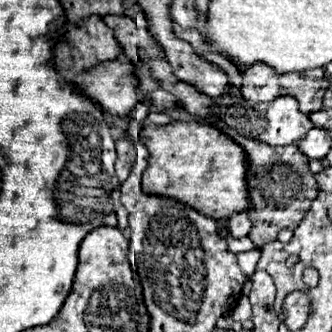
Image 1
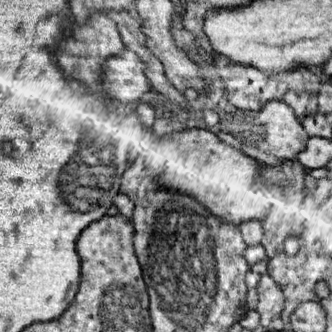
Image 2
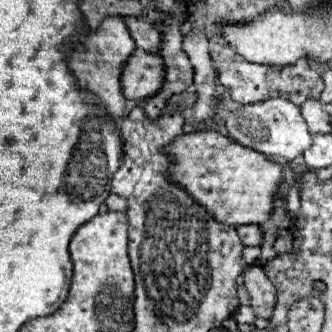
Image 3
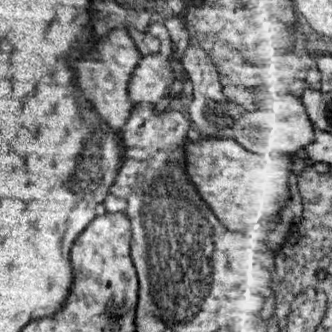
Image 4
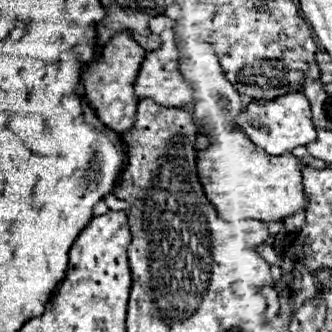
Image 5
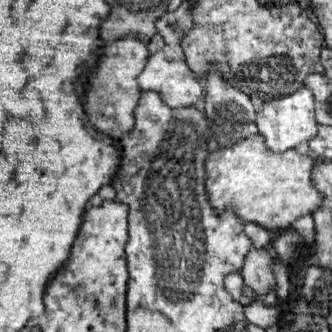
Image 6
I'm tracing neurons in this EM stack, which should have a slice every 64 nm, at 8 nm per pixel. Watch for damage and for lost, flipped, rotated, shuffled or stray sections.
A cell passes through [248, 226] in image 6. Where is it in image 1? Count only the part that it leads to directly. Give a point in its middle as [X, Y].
[240, 226]

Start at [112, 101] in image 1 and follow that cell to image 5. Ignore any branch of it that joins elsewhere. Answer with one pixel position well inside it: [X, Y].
[160, 79]

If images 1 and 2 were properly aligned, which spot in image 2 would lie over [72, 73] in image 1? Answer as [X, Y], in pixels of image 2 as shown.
[71, 63]

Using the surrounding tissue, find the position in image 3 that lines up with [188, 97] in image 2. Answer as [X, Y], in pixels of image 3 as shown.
[190, 97]

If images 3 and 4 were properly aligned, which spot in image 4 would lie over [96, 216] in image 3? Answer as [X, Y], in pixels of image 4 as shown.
[96, 219]

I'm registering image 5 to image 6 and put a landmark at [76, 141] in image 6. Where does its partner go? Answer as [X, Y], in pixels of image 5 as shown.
[80, 141]

